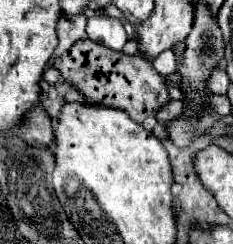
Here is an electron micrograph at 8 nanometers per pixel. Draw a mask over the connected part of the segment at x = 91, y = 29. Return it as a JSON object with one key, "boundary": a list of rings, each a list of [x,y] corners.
{"boundary":[[[110,16],[88,18],[86,34],[92,42],[104,44],[110,50],[122,50],[124,44],[128,42],[126,32],[124,32],[124,24],[116,18],[110,18]]]}

